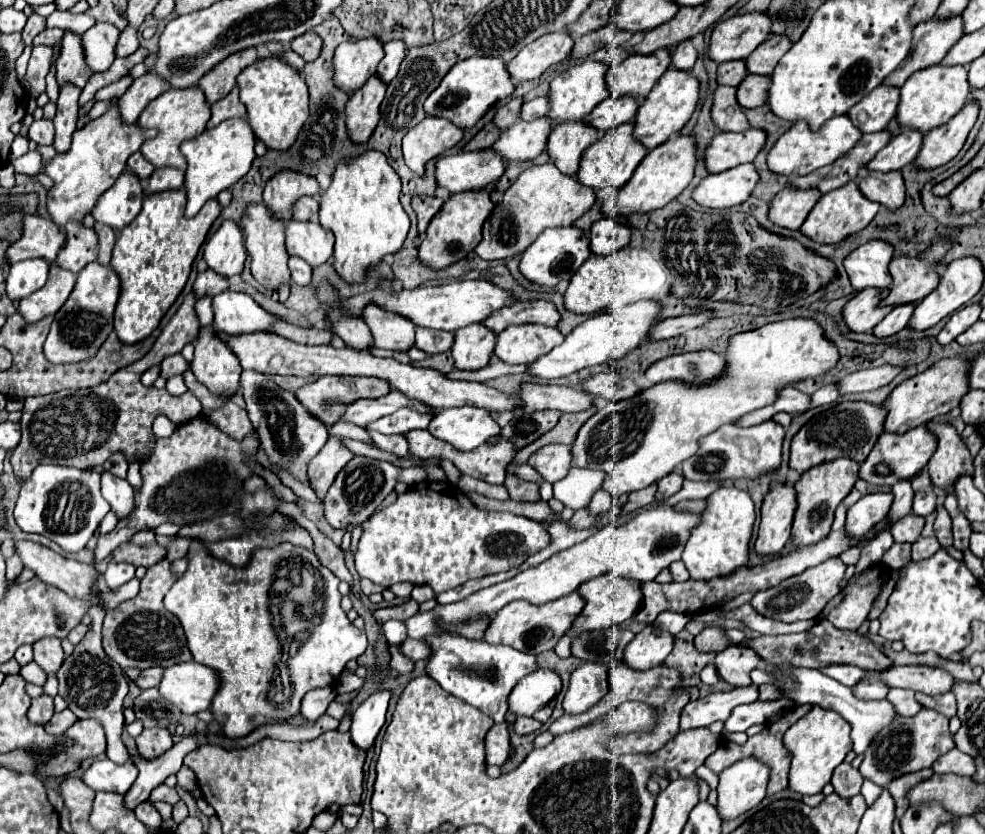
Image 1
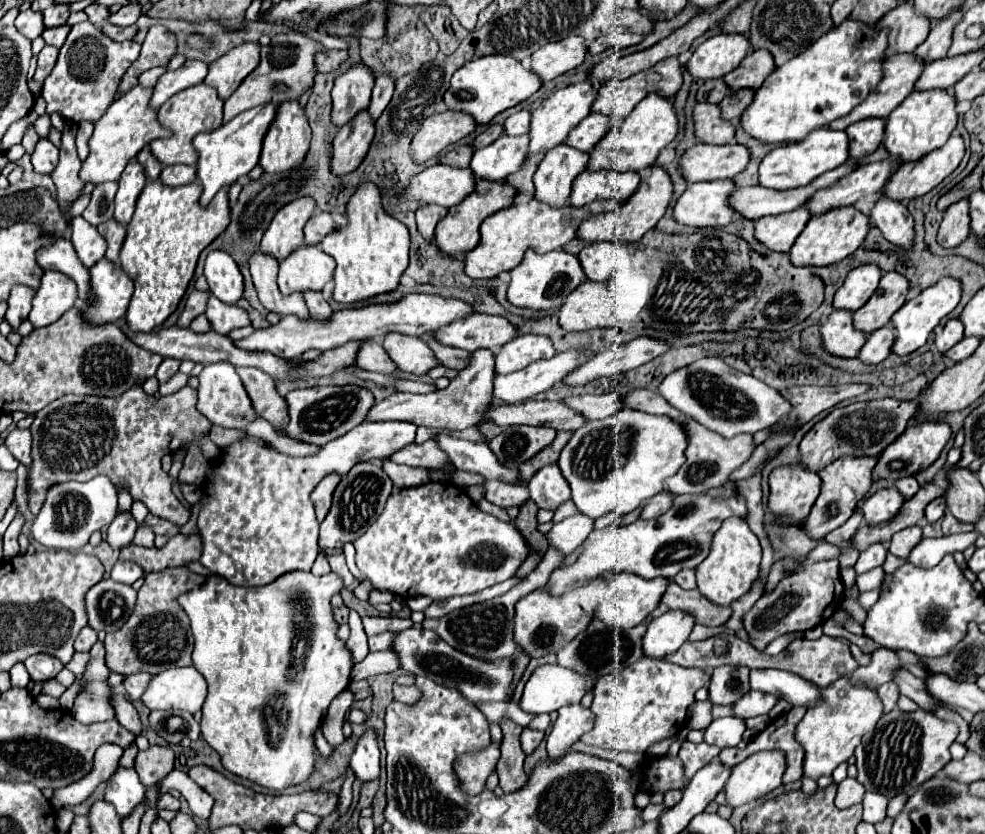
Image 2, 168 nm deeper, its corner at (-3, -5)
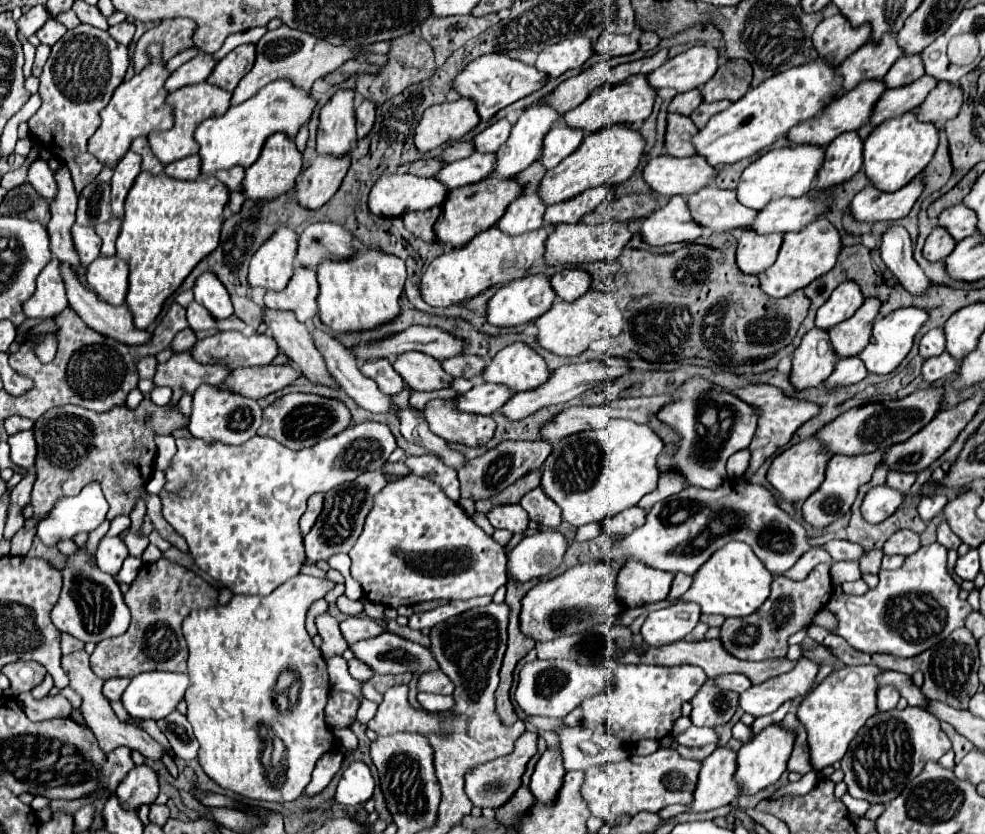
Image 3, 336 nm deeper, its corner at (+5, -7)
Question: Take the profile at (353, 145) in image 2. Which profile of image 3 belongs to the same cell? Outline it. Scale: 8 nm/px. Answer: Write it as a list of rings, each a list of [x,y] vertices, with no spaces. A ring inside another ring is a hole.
[[[316,157],[296,183],[296,201],[304,209],[320,209],[338,191],[346,169],[350,167],[346,157]]]

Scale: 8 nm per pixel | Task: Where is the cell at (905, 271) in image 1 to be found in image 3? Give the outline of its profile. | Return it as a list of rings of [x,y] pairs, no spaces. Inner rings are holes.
[[[866,299],[854,317],[828,331],[830,345],[840,359],[856,357],[866,347],[866,341],[870,339],[870,325],[878,315],[878,305],[880,301]]]

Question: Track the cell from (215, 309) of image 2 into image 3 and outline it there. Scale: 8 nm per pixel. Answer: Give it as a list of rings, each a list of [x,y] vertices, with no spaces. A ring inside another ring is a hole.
[[[192,301],[186,307],[186,319],[188,319],[188,327],[192,331],[202,331],[202,329],[216,327],[216,321],[210,317],[210,313],[206,313],[206,309],[202,309],[202,305],[198,305],[196,301]]]

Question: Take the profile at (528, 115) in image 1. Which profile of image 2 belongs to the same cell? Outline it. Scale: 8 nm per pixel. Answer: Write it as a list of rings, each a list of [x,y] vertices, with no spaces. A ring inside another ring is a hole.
[[[522,109],[522,111],[514,113],[512,117],[506,119],[504,131],[506,131],[508,135],[522,135],[522,133],[528,133],[528,129],[530,129],[530,117],[532,117],[532,113],[530,113],[528,109]]]

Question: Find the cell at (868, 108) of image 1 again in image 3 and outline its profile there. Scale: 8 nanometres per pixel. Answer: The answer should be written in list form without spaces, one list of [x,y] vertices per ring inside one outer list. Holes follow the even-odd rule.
[[[856,131],[842,133],[824,151],[824,163],[816,175],[816,191],[830,191],[850,181],[862,167],[862,139]]]

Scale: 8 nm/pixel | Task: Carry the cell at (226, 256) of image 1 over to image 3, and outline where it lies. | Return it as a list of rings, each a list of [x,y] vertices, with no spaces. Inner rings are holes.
[[[204,273],[204,277],[198,277],[194,285],[194,299],[196,303],[204,305],[216,321],[222,321],[232,315],[230,295],[226,287],[218,281],[218,277],[214,277],[212,273]]]

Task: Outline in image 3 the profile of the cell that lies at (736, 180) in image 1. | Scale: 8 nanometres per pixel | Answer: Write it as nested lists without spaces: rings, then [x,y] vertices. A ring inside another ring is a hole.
[[[680,195],[670,197],[670,201],[644,219],[640,237],[654,247],[662,247],[668,243],[684,243],[694,241],[702,235],[702,227],[690,221],[690,213],[686,209],[686,199]]]

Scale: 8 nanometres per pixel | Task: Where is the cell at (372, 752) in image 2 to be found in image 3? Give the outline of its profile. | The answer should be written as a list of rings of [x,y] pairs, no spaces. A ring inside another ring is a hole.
[[[354,761],[344,771],[338,783],[334,803],[360,805],[372,797],[372,791],[374,791],[374,779],[370,775],[370,769],[362,761]]]

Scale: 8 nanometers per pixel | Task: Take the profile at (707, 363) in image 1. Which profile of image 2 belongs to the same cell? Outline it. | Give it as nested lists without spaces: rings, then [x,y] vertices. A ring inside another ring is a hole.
[[[704,357],[694,361],[680,371],[670,373],[660,385],[658,393],[684,415],[696,419],[710,431],[720,433],[722,437],[730,439],[738,433],[756,433],[764,427],[772,427],[784,417],[790,415],[792,407],[782,397],[780,391],[772,389],[764,381],[746,375],[718,357]]]

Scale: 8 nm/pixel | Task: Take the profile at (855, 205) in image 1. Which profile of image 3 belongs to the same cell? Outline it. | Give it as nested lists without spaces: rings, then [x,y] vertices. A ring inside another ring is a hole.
[[[826,219],[812,221],[810,225],[806,225],[798,233],[784,233],[784,241],[782,241],[778,259],[772,267],[768,267],[764,271],[766,279],[760,279],[760,289],[768,297],[774,297],[774,299],[782,299],[782,297],[792,295],[798,289],[804,289],[806,285],[810,285],[814,279],[826,275],[834,267],[840,249],[842,249],[840,235],[834,229],[834,225],[828,223]]]

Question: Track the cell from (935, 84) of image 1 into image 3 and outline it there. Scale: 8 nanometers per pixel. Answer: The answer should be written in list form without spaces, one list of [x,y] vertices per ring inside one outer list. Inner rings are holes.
[[[910,111],[910,113],[904,113],[902,117],[894,117],[886,123],[882,123],[878,129],[874,129],[874,135],[870,135],[866,141],[864,141],[864,173],[868,177],[868,181],[878,189],[878,191],[884,191],[884,193],[894,193],[898,189],[902,189],[904,185],[908,185],[914,177],[918,177],[926,165],[930,163],[934,151],[938,147],[938,131],[934,125],[930,123],[922,123],[916,119],[916,113]]]

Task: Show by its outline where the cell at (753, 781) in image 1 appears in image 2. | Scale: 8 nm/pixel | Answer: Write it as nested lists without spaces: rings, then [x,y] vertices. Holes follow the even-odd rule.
[[[760,751],[738,763],[730,771],[724,787],[726,803],[736,809],[772,793],[780,783],[786,769],[782,751]]]

